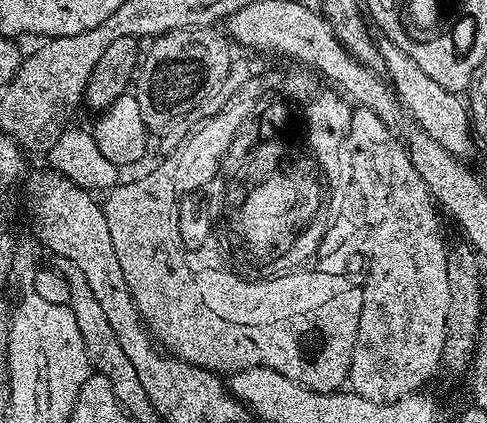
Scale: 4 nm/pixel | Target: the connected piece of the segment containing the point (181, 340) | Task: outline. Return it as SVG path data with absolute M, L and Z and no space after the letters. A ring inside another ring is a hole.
M251 87L237 91L227 105L191 133L186 144L164 156L156 169L149 170L140 181L124 180L116 185L106 194L107 201L102 202L103 214L109 223L109 235L113 239L121 271L125 271L125 283L129 283L129 291L133 291L137 311L152 337L170 356L220 375L265 367L318 393L334 393L348 384L353 343L357 343L357 331L361 323L363 291L356 282L354 285L349 278L339 273L303 273L307 271L288 271L266 279L255 279L259 281L246 281L235 273L227 273L226 268L194 269L185 267L183 261L179 261L182 245L175 241L178 200L181 195L191 192L199 182L211 177L216 158L231 137L231 129L237 129L239 118L249 111L248 99L256 95L256 90ZM159 211L163 227L167 217L167 235L165 231L159 233ZM163 251L175 253L175 265L165 263Z

